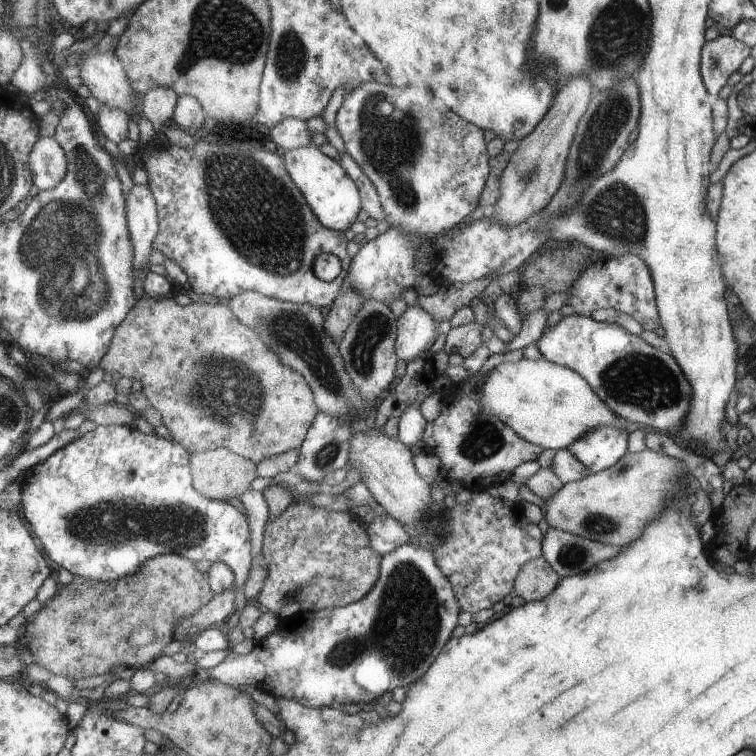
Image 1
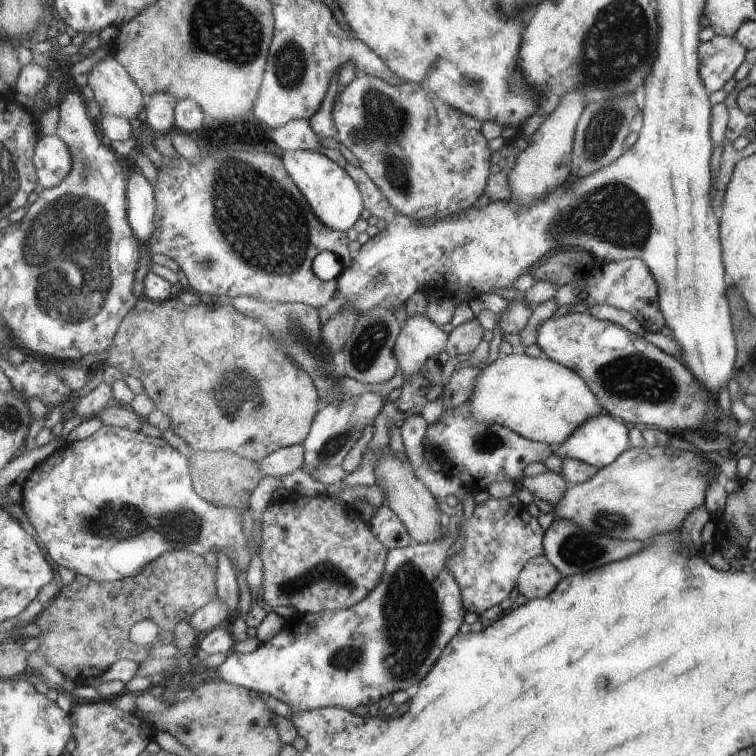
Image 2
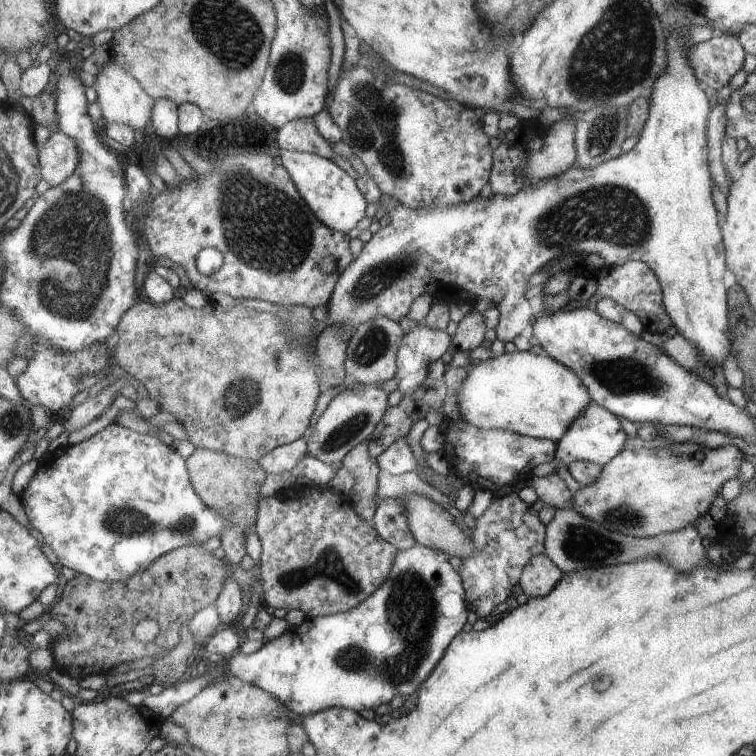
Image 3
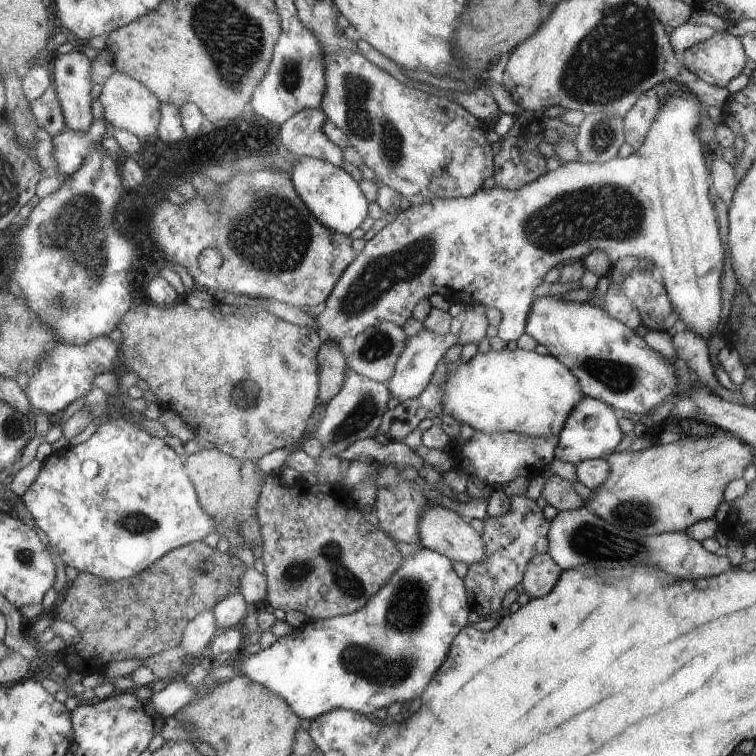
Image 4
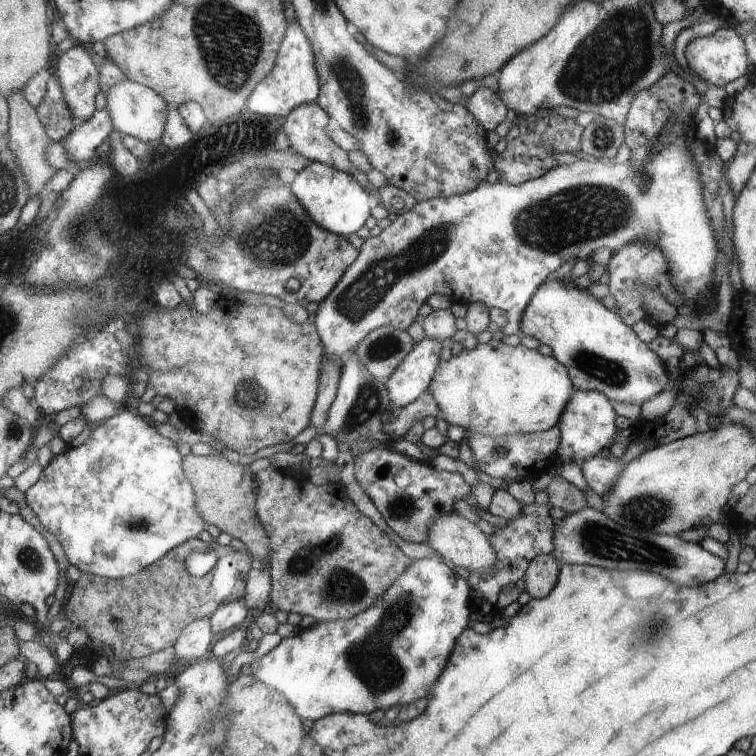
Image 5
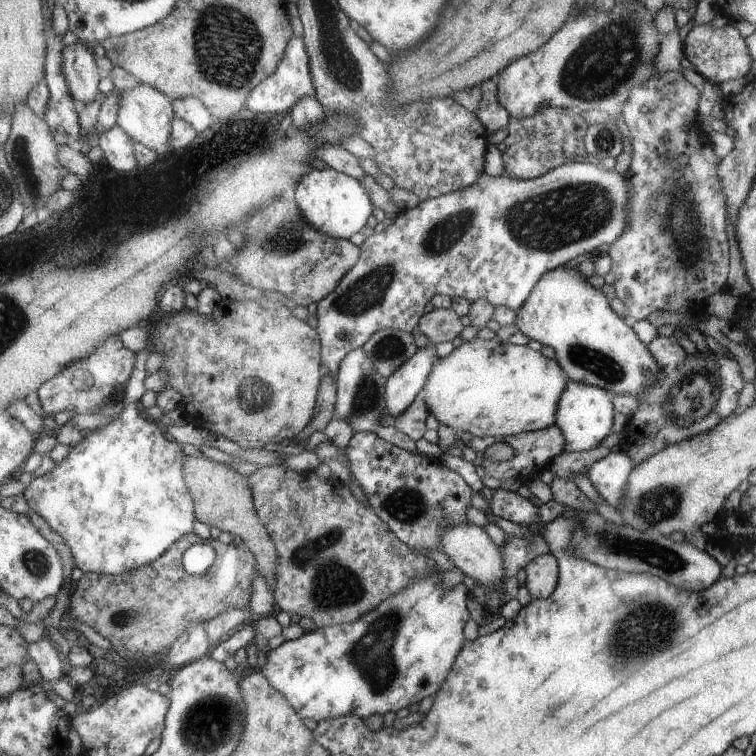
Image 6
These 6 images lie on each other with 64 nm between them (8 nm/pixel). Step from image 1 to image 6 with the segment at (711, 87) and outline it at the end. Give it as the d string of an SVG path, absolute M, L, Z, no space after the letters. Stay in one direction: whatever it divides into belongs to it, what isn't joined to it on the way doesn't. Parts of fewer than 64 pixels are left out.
M711 22L705 24L693 24L687 40L681 44L683 46L683 56L691 62L693 76L697 82L713 82L715 86L719 86L721 82L727 80L735 80L735 78L745 78L749 66L751 66L751 54L749 54L749 46L747 42L743 42L743 38L739 36L739 32L731 26L731 22L715 28L711 26Z

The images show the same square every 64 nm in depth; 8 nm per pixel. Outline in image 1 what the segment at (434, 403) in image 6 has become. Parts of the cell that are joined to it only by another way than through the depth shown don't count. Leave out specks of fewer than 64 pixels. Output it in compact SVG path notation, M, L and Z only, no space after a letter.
M545 358L501 362L501 366L493 368L493 372L487 376L481 390L481 404L489 414L499 416L521 438L541 446L543 450L567 450L571 444L575 444L575 440L605 426L615 426L625 432L635 430L635 424L617 416L581 374Z

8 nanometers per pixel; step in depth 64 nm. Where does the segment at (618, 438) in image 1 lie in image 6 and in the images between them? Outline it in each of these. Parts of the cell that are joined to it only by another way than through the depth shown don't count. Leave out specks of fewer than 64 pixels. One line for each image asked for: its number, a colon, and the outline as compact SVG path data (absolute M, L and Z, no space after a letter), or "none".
2: M601 414L601 416L589 418L581 428L577 428L573 432L573 436L569 440L565 440L565 444L555 448L555 454L561 460L581 460L581 462L593 464L601 470L601 468L607 468L607 466L615 464L615 460L621 458L629 450L629 444L633 444L629 440L629 430L631 428L625 420L619 420L611 414Z
3: M591 404L569 428L569 432L565 432L563 440L557 442L557 460L563 462L567 468L573 462L595 462L595 464L603 464L607 466L617 454L621 454L621 450L625 448L627 442L627 430L623 430L619 416L615 412L611 412L609 408L605 408L603 404Z
4: M585 396L585 400L581 400L581 404L577 404L577 408L569 416L563 432L559 434L561 442L557 448L557 460L563 460L567 464L581 464L587 460L609 458L623 440L619 418L621 418L621 414L605 400Z
5: M575 388L569 406L563 412L563 418L559 422L559 428L563 432L563 440L561 440L561 450L559 450L559 460L561 462L581 462L581 460L591 460L595 458L601 450L611 448L615 436L619 434L617 430L617 412L613 408L613 402L607 394L603 392L589 392L589 390L581 390Z
6: M569 378L569 388L561 396L561 404L557 410L555 424L561 428L565 438L569 440L569 446L565 452L587 452L593 448L599 448L599 444L611 434L615 408L611 402L611 394L605 388L591 386L585 382L575 382Z

